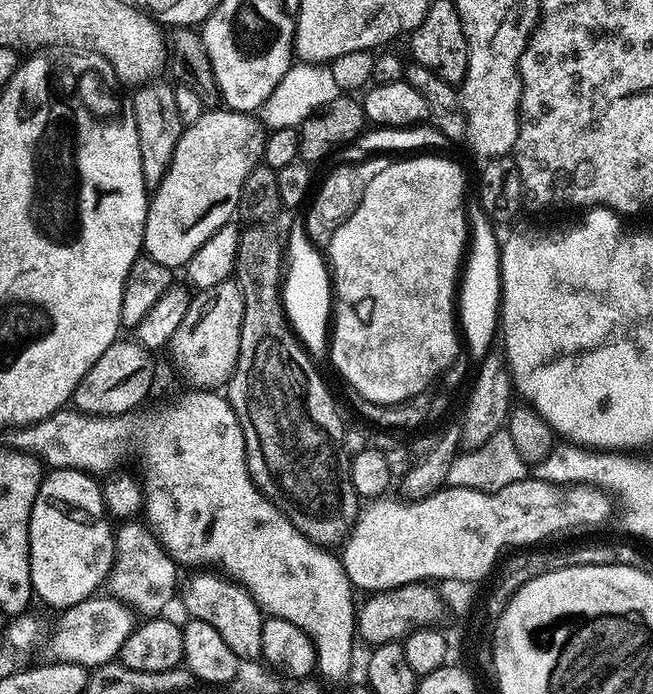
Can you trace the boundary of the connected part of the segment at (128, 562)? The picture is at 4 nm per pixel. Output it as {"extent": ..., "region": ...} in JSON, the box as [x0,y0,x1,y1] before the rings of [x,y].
{"extent":[110,522,178,616],"region":[[[128,522],[125,528],[117,527],[116,533],[116,561],[112,563],[110,577],[111,595],[124,601],[133,609],[150,616],[158,614],[176,592],[178,580],[176,571],[178,565],[171,554],[160,543],[159,537],[140,522]]]}

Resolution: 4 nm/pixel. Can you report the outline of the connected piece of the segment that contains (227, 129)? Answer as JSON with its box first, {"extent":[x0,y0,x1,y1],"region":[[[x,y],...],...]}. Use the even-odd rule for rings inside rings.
{"extent":[143,106,266,270],"region":[[[217,106],[211,110],[204,110],[200,117],[193,124],[187,125],[184,133],[178,138],[178,146],[174,150],[171,162],[168,163],[168,169],[164,171],[164,175],[159,177],[157,186],[154,188],[154,195],[151,197],[148,206],[148,217],[146,218],[146,226],[144,227],[144,246],[143,251],[146,253],[147,259],[151,263],[161,264],[173,270],[183,269],[190,262],[190,258],[194,258],[194,254],[202,246],[202,242],[206,242],[206,238],[211,238],[213,234],[218,234],[218,230],[222,230],[222,226],[233,223],[236,207],[242,204],[244,200],[244,183],[250,174],[250,170],[254,170],[256,165],[261,163],[264,155],[264,137],[266,129],[255,115],[247,112],[234,112],[230,108]]]}

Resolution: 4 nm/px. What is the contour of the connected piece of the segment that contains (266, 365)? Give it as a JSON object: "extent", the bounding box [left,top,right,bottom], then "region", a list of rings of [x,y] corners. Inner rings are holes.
{"extent":[236,227,362,546],"region":[[[245,227],[241,231],[240,249],[236,255],[236,272],[238,273],[239,279],[248,287],[246,292],[246,314],[242,322],[242,342],[240,343],[240,358],[243,367],[248,367],[248,416],[246,412],[246,420],[250,425],[251,435],[253,432],[256,435],[257,442],[260,443],[260,456],[264,459],[265,466],[272,471],[272,476],[280,483],[281,490],[296,503],[297,510],[304,515],[304,520],[301,519],[299,521],[300,531],[308,535],[316,544],[321,546],[336,546],[347,537],[352,527],[355,526],[356,518],[362,511],[362,498],[354,490],[354,482],[350,478],[352,461],[350,459],[349,446],[346,443],[346,425],[344,426],[344,420],[340,417],[339,410],[336,409],[336,400],[332,397],[332,392],[328,389],[327,382],[320,377],[320,372],[316,369],[316,366],[318,366],[317,361],[309,355],[307,349],[301,344],[299,337],[296,336],[296,332],[288,321],[287,314],[284,312],[284,304],[281,300],[281,287],[285,277],[285,267],[286,248],[282,243],[281,237],[279,240],[268,228]]]}

